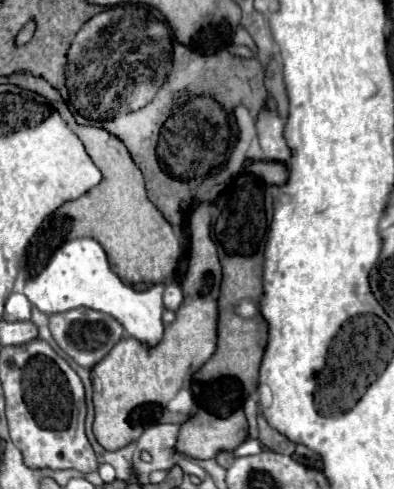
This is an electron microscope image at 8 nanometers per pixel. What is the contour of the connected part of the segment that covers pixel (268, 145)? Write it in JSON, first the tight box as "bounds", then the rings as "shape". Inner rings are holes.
{"bounds":[255,101,291,165],"shape":[[[267,101],[267,109],[263,109],[255,121],[257,125],[257,133],[259,133],[259,143],[263,147],[263,153],[265,153],[265,159],[269,161],[279,161],[279,163],[285,163],[289,165],[291,161],[291,149],[285,141],[285,135],[283,135],[283,129],[285,129],[285,123],[283,119],[277,115],[277,107],[275,107],[275,101]]]}

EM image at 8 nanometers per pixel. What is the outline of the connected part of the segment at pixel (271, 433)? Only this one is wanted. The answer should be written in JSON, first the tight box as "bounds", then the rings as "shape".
{"bounds":[257,415,295,455],"shape":[[[263,415],[257,417],[259,419],[259,441],[271,449],[271,451],[277,451],[277,453],[283,453],[283,455],[291,455],[295,451],[295,445],[285,437],[281,435],[277,429],[273,429]]]}

